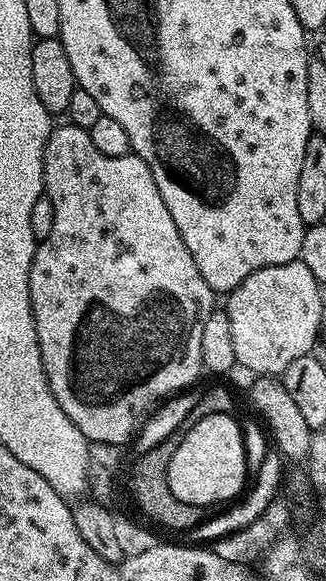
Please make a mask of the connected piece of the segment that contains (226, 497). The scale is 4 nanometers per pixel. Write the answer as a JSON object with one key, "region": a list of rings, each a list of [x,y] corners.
{"region":[[[232,413],[203,416],[192,423],[189,431],[182,433],[179,448],[175,448],[175,456],[171,456],[167,480],[171,492],[183,500],[183,504],[206,508],[212,508],[216,502],[229,504],[246,489],[242,423],[233,417]]]}

